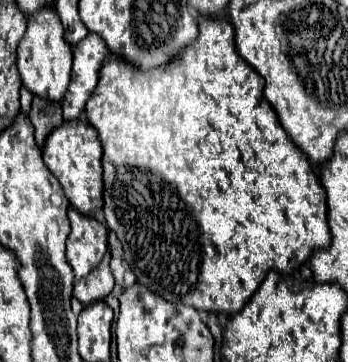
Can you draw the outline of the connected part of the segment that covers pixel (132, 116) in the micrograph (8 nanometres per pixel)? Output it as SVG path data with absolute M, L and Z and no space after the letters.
M198 17L200 23L200 35L194 43L190 43L186 49L174 57L168 65L154 67L152 71L136 71L130 63L110 57L100 71L100 81L96 85L94 95L86 103L86 117L88 123L98 131L98 137L104 147L102 155L102 167L104 167L104 215L108 227L118 235L124 259L134 271L138 283L146 285L152 293L164 297L170 303L184 303L190 307L196 307L198 311L208 311L214 315L236 315L250 295L260 287L266 273L276 271L284 273L286 277L294 275L312 255L316 249L326 249L330 245L330 229L328 229L328 207L326 207L326 193L316 177L310 161L304 157L304 153L294 147L286 131L282 129L276 111L272 105L264 99L264 79L238 55L234 47L234 31L228 19L208 19Z

